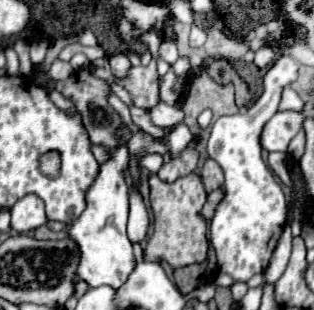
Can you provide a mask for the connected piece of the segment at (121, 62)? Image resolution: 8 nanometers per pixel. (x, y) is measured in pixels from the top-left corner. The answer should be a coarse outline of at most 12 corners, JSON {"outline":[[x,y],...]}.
{"outline":[[128,52],[108,58],[114,78],[126,78],[132,68]]}

